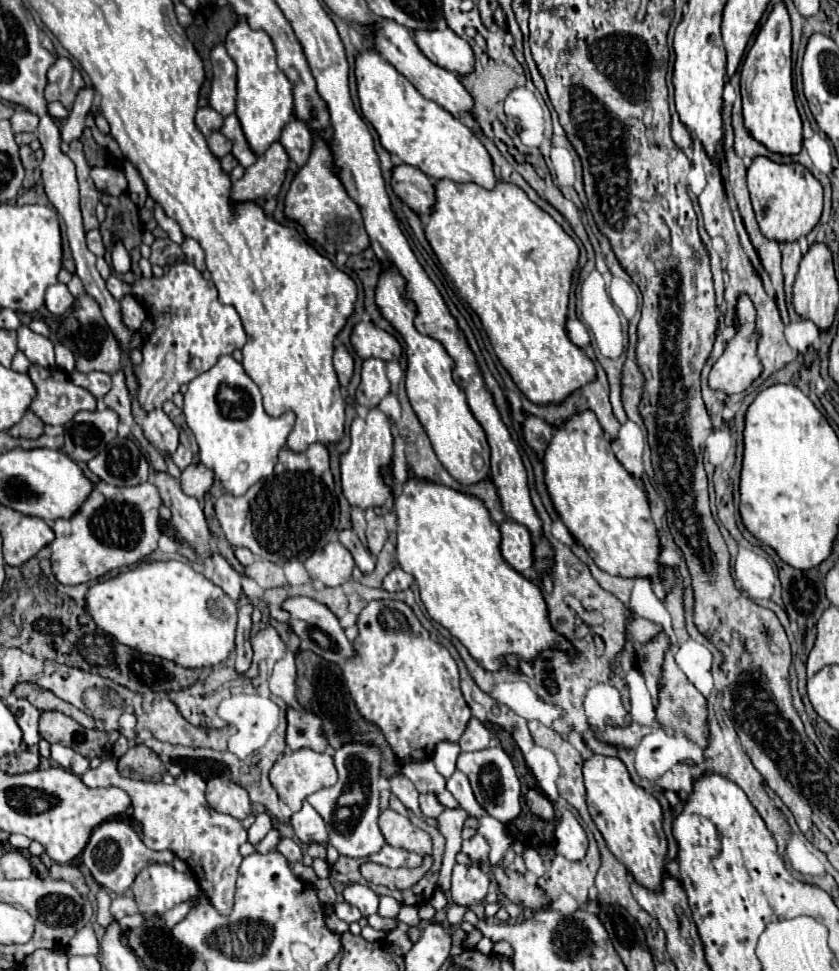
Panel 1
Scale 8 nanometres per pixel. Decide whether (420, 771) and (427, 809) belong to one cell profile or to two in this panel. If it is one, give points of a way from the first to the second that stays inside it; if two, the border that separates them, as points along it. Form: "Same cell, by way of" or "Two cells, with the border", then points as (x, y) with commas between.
Two cells, with the border (419, 793), (437, 792), (440, 802), (444, 806), (447, 806), (447, 809)

